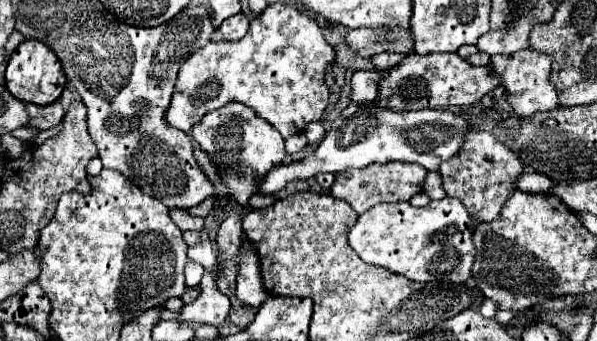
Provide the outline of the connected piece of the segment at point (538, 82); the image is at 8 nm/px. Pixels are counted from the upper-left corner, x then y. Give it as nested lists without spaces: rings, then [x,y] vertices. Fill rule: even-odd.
[[[532,48],[520,50],[518,54],[512,54],[510,58],[506,58],[506,56],[492,56],[490,66],[502,76],[502,86],[504,86],[504,92],[508,92],[508,102],[512,104],[514,112],[520,118],[526,118],[526,116],[530,116],[534,112],[558,108],[558,94],[556,94],[554,86],[548,80],[550,64],[552,64],[550,56],[538,54]]]

